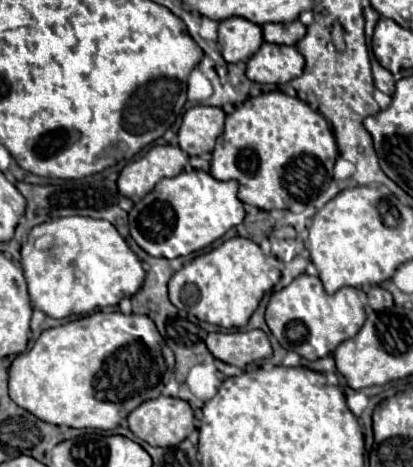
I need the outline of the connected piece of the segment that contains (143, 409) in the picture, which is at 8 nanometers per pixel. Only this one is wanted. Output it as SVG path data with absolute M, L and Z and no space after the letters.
M159 396L129 414L129 430L151 446L177 446L193 432L193 410L181 398Z

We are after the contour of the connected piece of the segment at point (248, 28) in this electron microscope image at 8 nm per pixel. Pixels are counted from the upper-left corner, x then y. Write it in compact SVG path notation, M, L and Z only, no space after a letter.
M245 18L221 20L217 44L225 62L247 62L263 44L261 26Z

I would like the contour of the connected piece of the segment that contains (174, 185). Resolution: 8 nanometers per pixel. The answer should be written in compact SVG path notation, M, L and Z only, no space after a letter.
M183 170L181 174L173 178L163 178L157 182L157 186L141 198L133 210L129 212L129 232L131 238L151 256L155 258L177 258L177 256L187 256L191 252L203 250L211 246L215 240L219 240L229 228L237 226L245 218L243 202L237 198L237 182L221 182L215 180L211 174L203 170Z

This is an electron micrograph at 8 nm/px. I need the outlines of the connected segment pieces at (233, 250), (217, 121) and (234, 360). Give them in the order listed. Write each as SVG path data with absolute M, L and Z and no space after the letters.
M231 238L213 250L201 253L187 262L169 280L169 298L179 308L183 304L189 314L221 328L245 328L263 294L272 290L281 277L275 266L265 272L267 258L259 244L249 238Z
M193 106L183 114L179 126L179 146L189 156L211 152L223 130L225 112L217 106Z
M263 330L211 332L205 344L213 358L237 368L245 368L249 362L269 358L273 352Z

